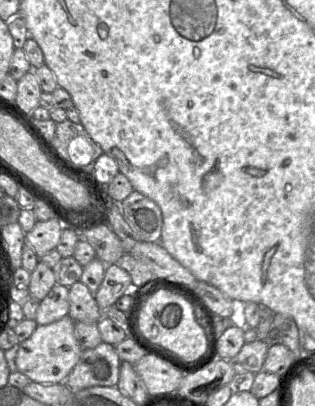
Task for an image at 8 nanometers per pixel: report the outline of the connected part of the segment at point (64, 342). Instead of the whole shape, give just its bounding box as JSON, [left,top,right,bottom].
[16,315,82,383]

